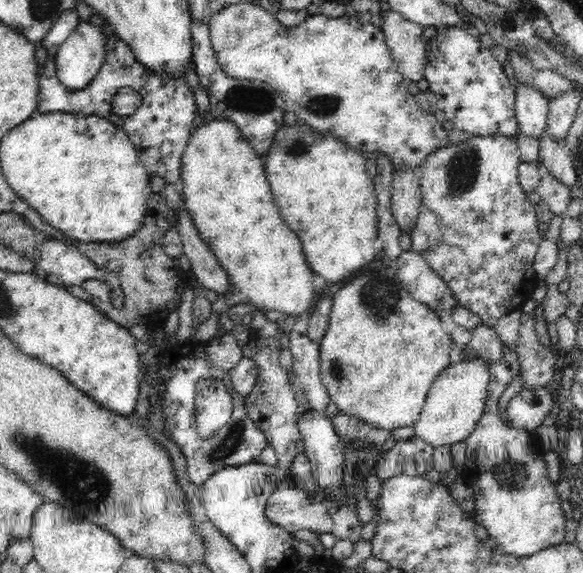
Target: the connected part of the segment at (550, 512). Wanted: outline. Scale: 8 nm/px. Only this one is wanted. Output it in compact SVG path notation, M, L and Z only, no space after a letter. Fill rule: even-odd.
M504 344L504 356L499 363L487 363L490 369L491 381L487 388L487 399L484 406L482 418L477 422L477 426L466 443L469 448L473 446L477 452L477 484L472 486L475 492L475 508L473 510L473 520L475 524L482 524L488 532L489 538L494 540L501 553L517 557L526 557L539 552L544 548L555 546L565 542L565 513L561 508L563 500L557 494L556 484L549 479L549 468L547 461L537 450L538 441L534 435L514 428L507 421L499 417L498 401L502 393L508 388L515 376L520 375L520 363L518 354Z

